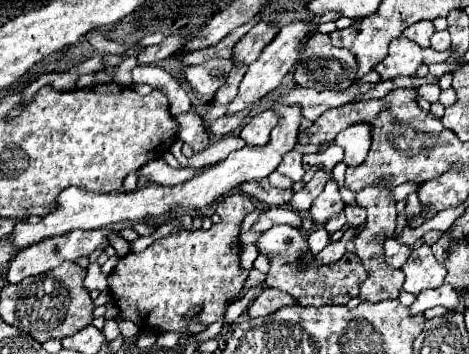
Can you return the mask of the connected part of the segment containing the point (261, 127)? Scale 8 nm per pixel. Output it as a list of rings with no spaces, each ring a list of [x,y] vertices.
[[[265,110],[265,112],[249,118],[249,122],[245,124],[245,128],[241,130],[239,136],[249,146],[265,146],[269,142],[269,134],[277,126],[277,122],[279,122],[279,116],[273,110]]]

